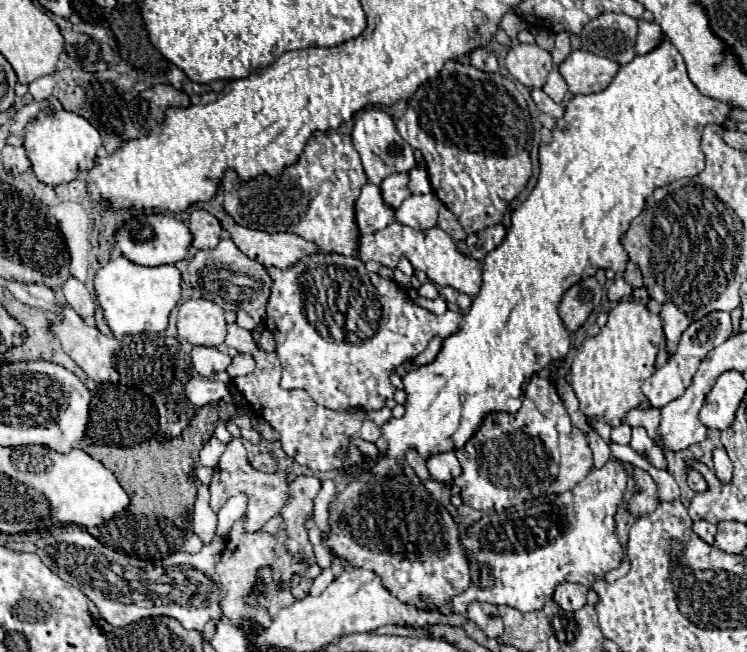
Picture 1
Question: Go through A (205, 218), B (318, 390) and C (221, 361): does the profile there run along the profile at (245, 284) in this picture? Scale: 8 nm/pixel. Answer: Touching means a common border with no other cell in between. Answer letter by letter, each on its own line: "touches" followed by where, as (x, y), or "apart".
A: touches (208, 248)
B: touches (269, 292)
C: apart

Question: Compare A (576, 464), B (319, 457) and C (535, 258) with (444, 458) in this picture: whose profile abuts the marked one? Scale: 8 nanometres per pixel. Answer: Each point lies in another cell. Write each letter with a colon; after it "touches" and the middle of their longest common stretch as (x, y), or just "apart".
A: touches (459, 464)
B: apart
C: touches (439, 452)

